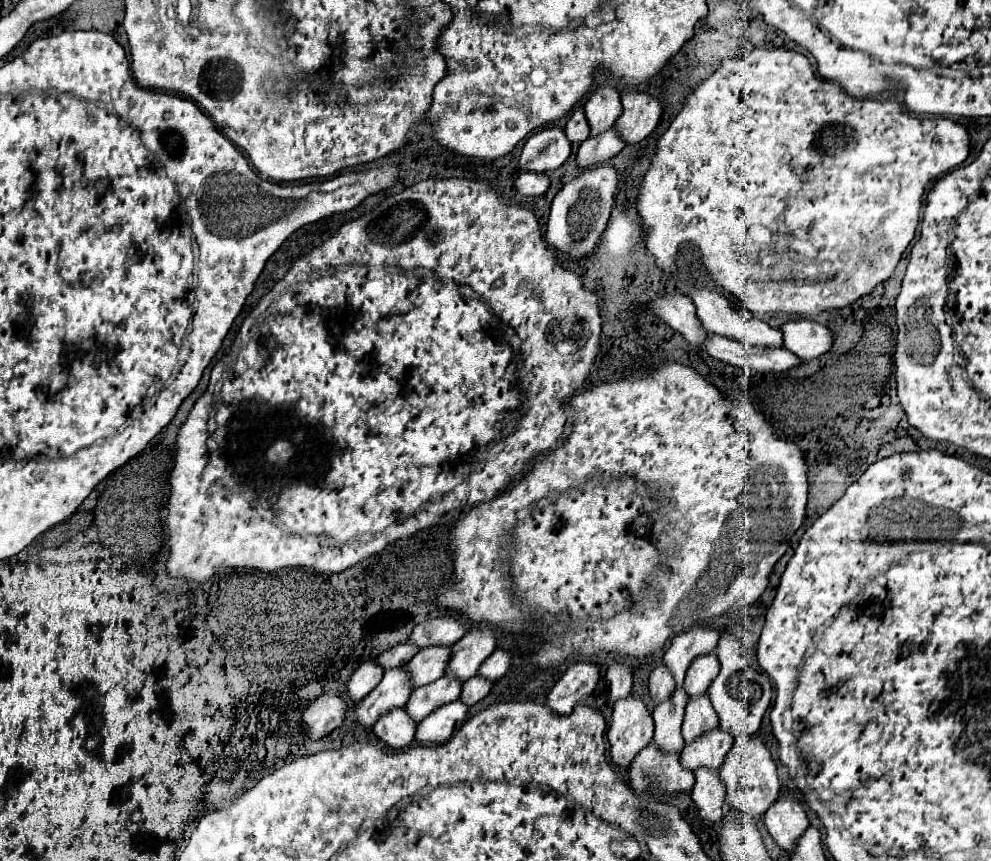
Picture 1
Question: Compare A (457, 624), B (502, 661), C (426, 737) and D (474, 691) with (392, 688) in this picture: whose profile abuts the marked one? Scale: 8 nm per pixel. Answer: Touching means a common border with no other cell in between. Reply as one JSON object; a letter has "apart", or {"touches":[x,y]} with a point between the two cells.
{"A":"apart","B":"apart","C":"apart","D":"apart"}

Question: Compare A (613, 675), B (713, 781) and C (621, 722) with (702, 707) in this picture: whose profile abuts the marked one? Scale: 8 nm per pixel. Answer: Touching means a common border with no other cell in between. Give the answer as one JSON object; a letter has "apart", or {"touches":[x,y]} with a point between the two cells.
{"A":"apart","B":"apart","C":"apart"}

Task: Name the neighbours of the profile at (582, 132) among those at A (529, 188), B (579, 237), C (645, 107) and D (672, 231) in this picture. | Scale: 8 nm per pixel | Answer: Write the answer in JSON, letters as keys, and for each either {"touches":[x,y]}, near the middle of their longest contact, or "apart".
{"A":"apart","B":"apart","C":"apart","D":"apart"}

